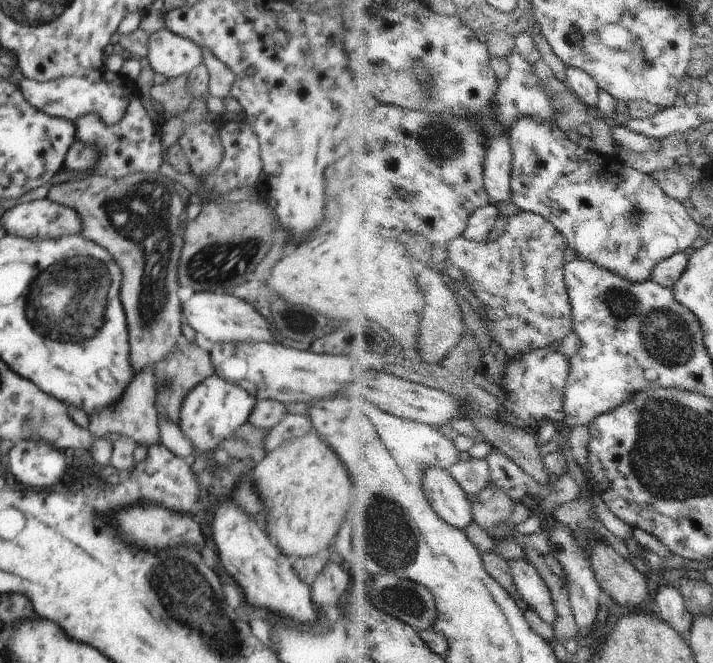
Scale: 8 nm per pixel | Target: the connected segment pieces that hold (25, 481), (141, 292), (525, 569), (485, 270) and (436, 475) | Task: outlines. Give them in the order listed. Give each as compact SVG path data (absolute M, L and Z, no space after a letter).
M18 441L7 455L10 474L24 488L50 488L66 474L66 453L44 441Z
M156 171L130 173L121 179L90 175L79 181L50 186L47 197L78 211L83 220L82 236L103 246L125 272L120 298L127 316L130 362L135 374L150 365L155 366L183 340L180 329L184 321L182 303L176 291L180 288L177 268L184 244L178 230L182 230L182 210L186 208L187 195L174 181Z
M527 557L509 561L518 590L531 608L550 624L558 622L558 608L552 598L548 582L542 578L538 568Z
M520 210L517 215L510 218L510 223L508 224L504 235L496 241L479 243L466 238L466 235L464 234L453 241L447 242L444 246L450 254L449 260L464 270L467 276L466 285L469 286L476 296L478 296L479 300L486 305L488 318L485 318L484 320L489 324L492 340L496 340L501 344L502 348L506 350L509 359L512 357L521 357L522 353L533 353L535 350L541 349L542 347L555 347L564 340L564 338L568 338L568 336L575 331L574 307L565 273L568 263L566 262L566 258L564 258L564 254L566 254L566 248L570 248L569 242L566 235L562 234L562 231L544 215L535 213L534 211Z
M431 466L425 472L425 493L446 522L463 529L475 520L474 503L450 469Z

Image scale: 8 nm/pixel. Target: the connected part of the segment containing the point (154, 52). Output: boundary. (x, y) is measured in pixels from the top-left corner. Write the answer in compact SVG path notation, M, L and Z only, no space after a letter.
M166 28L149 35L146 58L155 73L168 78L187 75L203 62L201 46Z

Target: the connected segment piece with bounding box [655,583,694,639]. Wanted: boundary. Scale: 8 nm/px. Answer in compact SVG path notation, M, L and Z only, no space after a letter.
M671 583L658 584L655 600L662 608L662 618L666 618L674 628L682 632L684 638L693 633L694 614L687 607L687 600L680 586Z

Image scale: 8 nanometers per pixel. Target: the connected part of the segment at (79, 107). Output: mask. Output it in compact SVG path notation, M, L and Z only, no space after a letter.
M102 68L87 72L85 75L58 77L51 81L37 81L23 77L19 88L24 98L35 108L49 114L51 117L60 117L69 121L76 121L88 113L96 113L106 124L122 122L129 96L136 95L134 80L124 75L113 73Z

